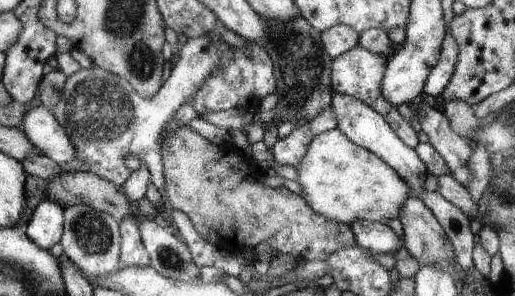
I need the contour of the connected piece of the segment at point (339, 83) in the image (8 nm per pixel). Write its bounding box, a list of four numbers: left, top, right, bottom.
[330,45,420,149]

